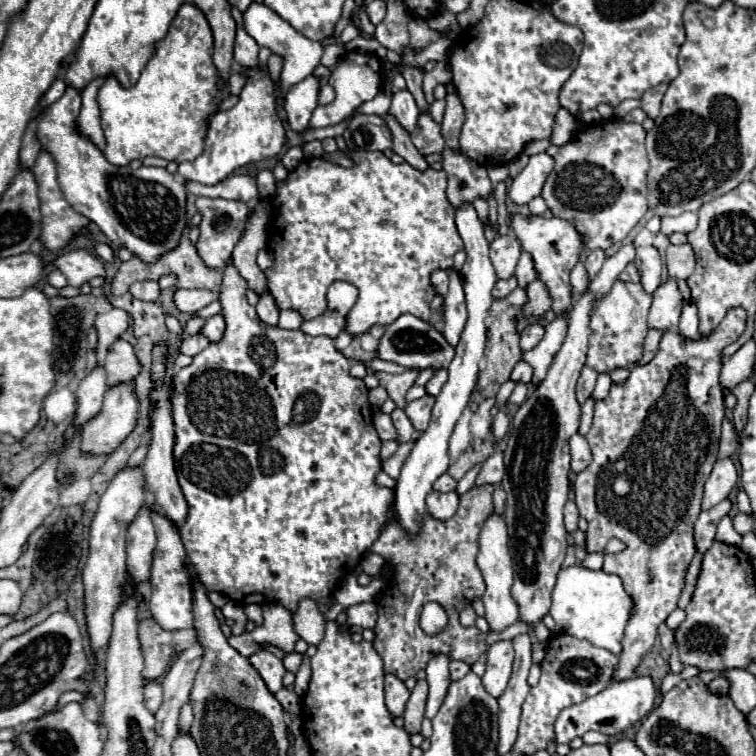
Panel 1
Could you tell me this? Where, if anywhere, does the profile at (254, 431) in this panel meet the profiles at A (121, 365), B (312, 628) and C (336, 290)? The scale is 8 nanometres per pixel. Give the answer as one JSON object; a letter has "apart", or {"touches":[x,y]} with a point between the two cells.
{"A":"apart","B":{"touches":[302,599]},"C":{"touches":[316,336]}}

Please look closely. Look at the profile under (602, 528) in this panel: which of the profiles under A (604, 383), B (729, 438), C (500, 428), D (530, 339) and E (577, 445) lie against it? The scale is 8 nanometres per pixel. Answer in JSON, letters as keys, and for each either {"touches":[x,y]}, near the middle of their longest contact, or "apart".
{"A":{"touches":[607,394]},"B":{"touches":[720,437]},"C":"apart","D":"apart","E":{"touches":[590,452]}}

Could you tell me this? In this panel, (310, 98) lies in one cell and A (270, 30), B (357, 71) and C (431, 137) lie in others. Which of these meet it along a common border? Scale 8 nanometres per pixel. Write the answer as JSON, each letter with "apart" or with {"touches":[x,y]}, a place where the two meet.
{"A":{"touches":[298,81]},"B":{"touches":[311,115]},"C":"apart"}

